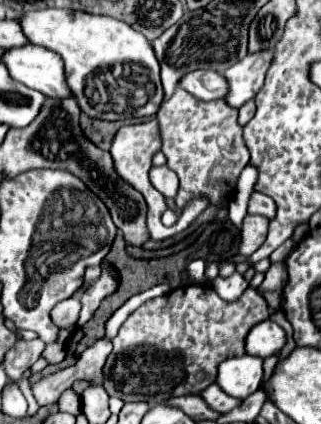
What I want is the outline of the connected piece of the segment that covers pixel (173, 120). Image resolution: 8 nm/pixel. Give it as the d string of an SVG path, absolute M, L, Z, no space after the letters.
M176 89L170 101L164 101L158 115L162 149L168 157L168 167L176 171L180 179L180 189L176 195L176 205L184 205L200 195L208 195L212 205L226 199L240 177L240 171L250 161L250 151L242 139L242 127L238 125L238 111L226 107L222 99L198 101L190 93Z

